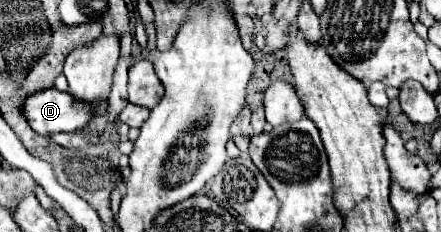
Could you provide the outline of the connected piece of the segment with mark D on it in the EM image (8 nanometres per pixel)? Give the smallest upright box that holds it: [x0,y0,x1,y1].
[23,89,93,135]

